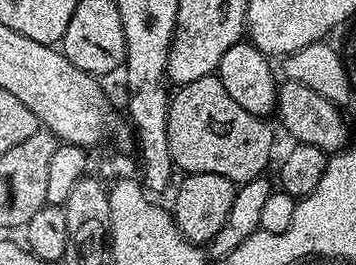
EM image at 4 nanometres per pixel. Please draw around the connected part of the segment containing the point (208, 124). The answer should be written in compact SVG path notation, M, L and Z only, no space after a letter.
M216 74L181 84L175 91L168 101L168 149L173 165L179 171L181 168L181 173L222 174L222 178L230 178L237 186L265 175L264 167L272 160L272 128L265 117L242 110L242 106L226 94L226 86L222 86Z

